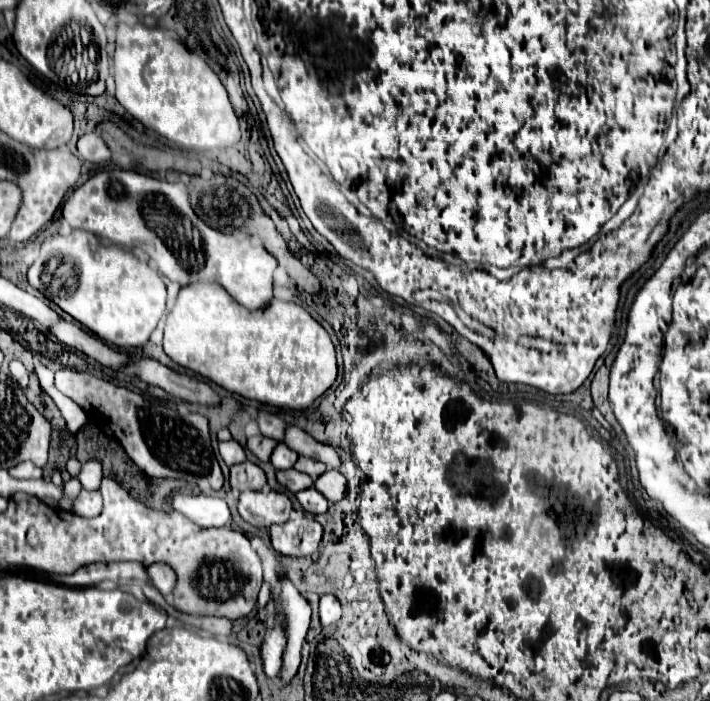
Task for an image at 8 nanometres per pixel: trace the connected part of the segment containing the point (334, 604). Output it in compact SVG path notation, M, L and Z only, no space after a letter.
M323 594L321 602L319 602L319 616L321 616L321 624L323 626L331 626L339 620L341 616L341 604L333 594Z

